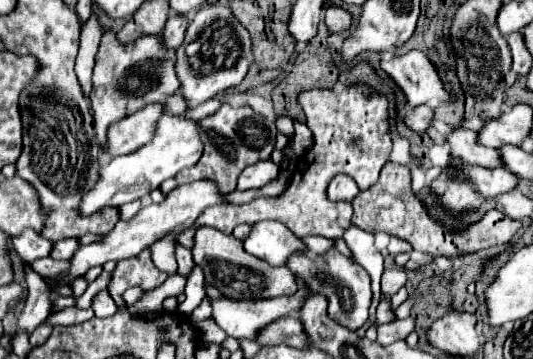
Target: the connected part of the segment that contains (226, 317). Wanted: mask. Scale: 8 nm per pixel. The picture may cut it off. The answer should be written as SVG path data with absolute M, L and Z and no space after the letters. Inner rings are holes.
M299 289L295 295L289 297L273 297L273 299L257 299L257 301L235 301L229 297L219 297L219 299L211 299L211 307L213 307L213 321L229 335L235 339L257 339L257 333L269 325L271 321L285 317L293 311L299 311L301 305L305 301L305 289Z

